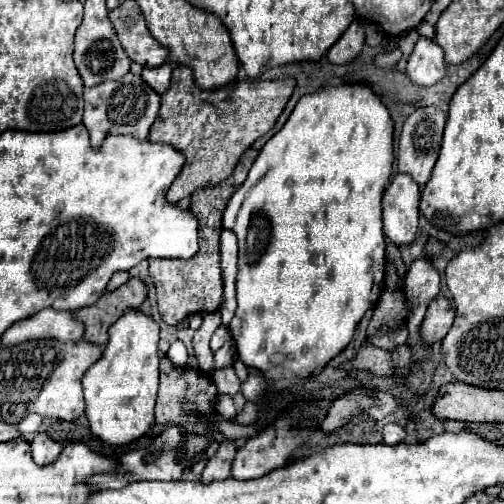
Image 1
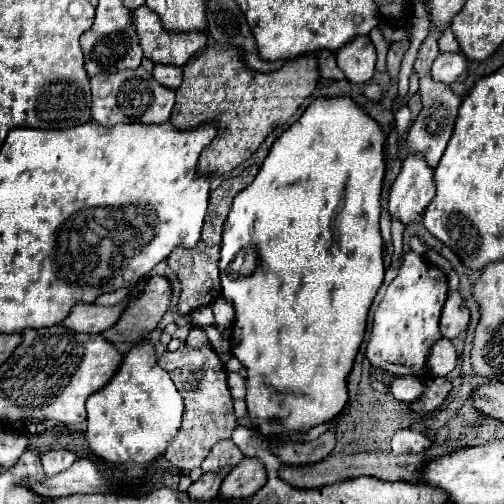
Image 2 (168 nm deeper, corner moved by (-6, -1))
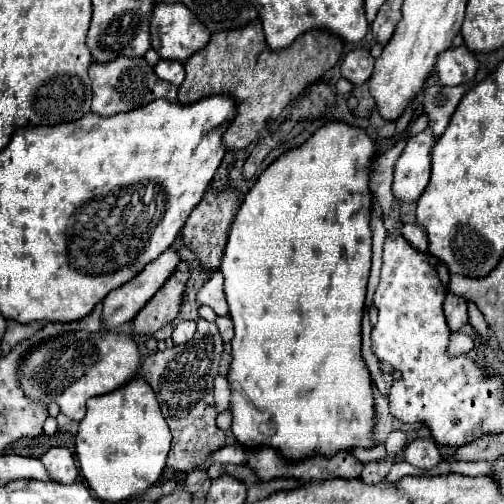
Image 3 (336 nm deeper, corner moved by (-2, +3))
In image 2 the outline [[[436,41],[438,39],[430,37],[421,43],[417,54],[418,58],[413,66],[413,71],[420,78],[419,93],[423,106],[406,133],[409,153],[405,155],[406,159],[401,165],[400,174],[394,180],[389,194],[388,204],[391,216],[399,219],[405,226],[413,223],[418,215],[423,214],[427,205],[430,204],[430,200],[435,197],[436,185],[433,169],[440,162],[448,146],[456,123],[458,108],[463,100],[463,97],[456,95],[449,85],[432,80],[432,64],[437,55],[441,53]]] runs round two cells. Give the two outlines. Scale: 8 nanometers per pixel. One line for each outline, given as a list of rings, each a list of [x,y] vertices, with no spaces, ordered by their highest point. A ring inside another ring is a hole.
[[[430,37],[430,39],[425,39],[421,43],[421,47],[419,47],[418,58],[416,58],[416,62],[414,63],[413,71],[416,72],[420,78],[419,93],[423,106],[416,120],[411,124],[406,133],[406,143],[409,154],[421,154],[431,169],[435,169],[442,155],[444,155],[454,130],[458,108],[460,108],[460,104],[462,104],[463,100],[463,97],[456,95],[449,85],[432,80],[432,64],[434,60],[436,60],[437,55],[441,53],[438,45],[436,45],[436,41],[438,41],[438,39]]]
[[[407,154],[389,194],[392,218],[405,226],[423,214],[436,192],[434,170],[421,154]]]

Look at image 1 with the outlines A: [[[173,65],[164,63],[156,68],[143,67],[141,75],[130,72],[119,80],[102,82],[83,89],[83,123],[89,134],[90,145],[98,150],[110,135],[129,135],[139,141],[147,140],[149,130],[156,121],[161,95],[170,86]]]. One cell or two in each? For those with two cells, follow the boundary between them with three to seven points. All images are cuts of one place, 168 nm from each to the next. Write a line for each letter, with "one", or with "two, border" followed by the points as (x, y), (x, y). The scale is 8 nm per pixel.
A: two, border (141, 75), (150, 86), (160, 95)

